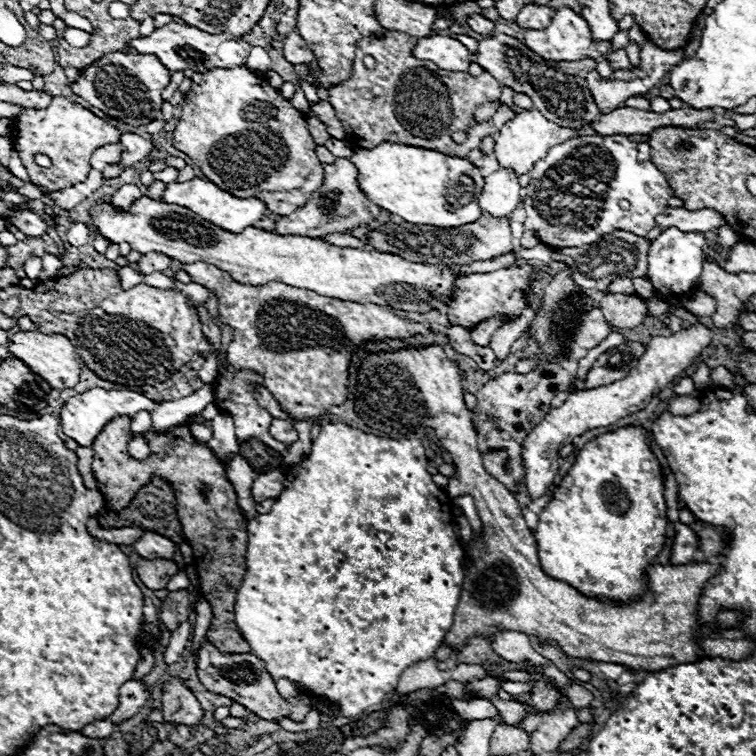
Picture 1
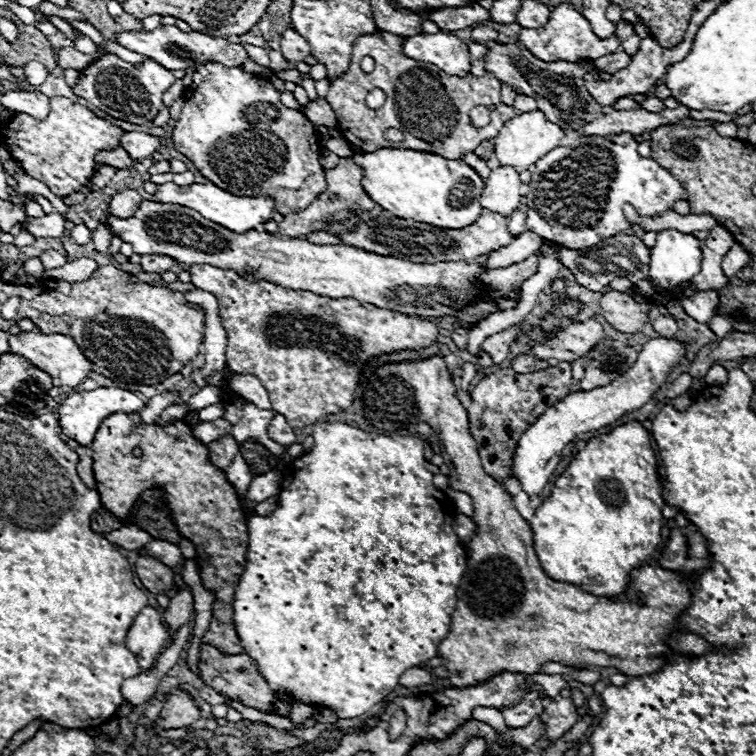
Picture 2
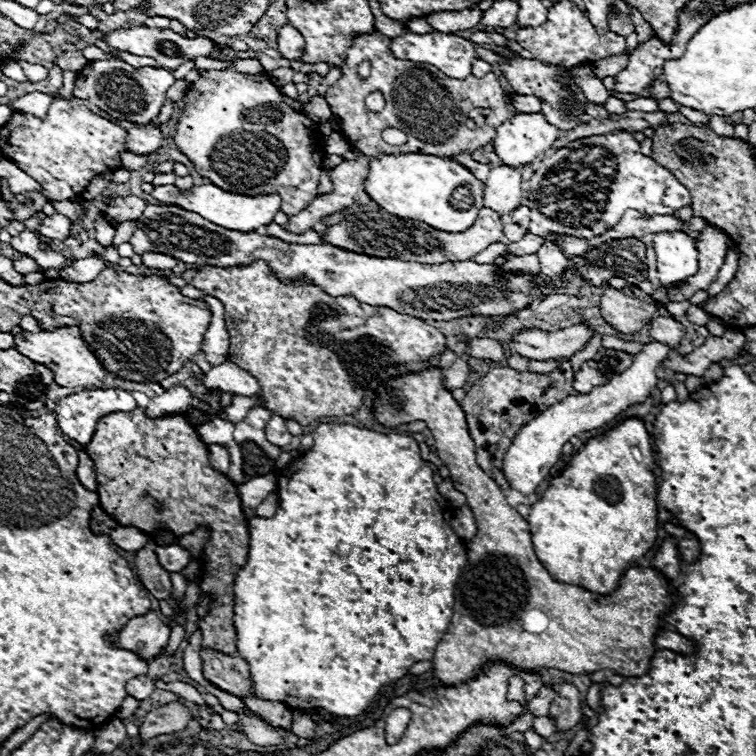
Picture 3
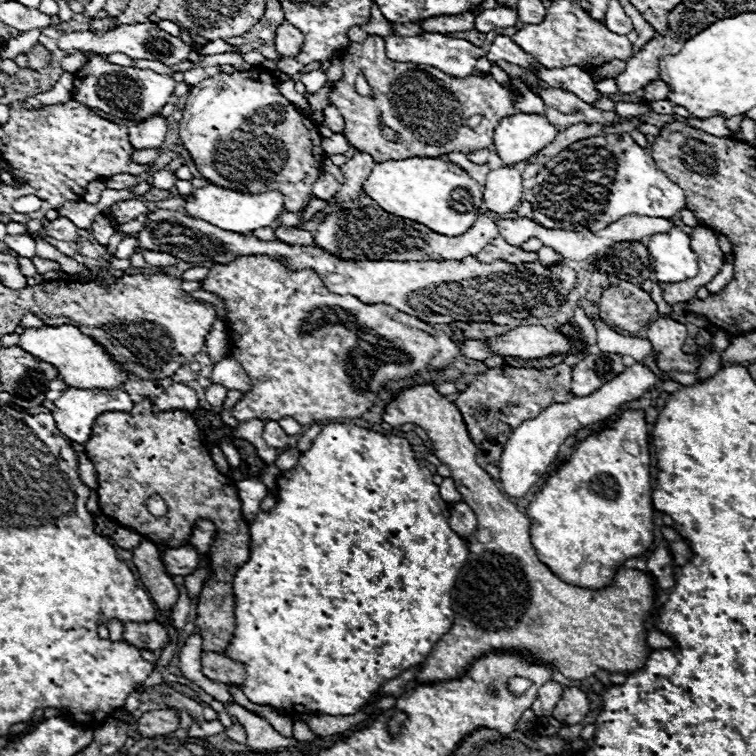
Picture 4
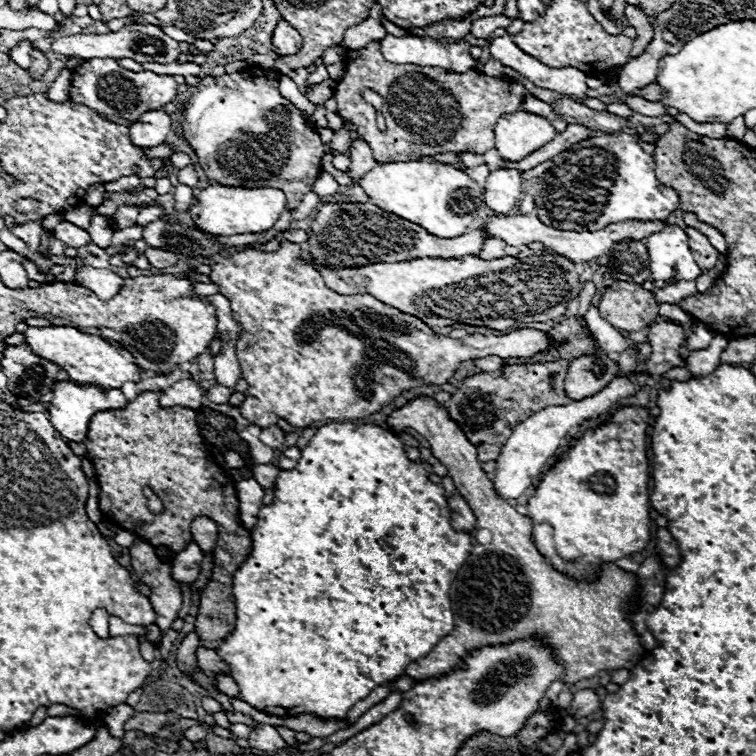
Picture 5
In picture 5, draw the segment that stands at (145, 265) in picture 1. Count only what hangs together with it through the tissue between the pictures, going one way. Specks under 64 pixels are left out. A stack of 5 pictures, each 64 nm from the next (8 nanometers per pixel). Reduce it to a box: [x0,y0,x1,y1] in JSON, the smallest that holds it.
[146,248,178,268]

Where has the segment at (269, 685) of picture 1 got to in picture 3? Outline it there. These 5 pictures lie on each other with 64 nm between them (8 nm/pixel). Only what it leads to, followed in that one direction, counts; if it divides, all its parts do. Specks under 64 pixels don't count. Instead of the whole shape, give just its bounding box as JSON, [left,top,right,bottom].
[202,648,314,738]

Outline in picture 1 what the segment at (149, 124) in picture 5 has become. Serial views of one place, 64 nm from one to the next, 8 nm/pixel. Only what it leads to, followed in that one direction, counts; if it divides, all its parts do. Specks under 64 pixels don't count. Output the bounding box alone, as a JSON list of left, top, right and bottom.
[120,132,152,160]

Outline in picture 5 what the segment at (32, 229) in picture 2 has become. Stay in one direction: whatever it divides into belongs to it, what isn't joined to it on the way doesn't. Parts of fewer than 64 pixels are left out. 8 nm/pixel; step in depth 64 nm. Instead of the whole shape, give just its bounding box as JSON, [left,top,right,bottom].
[52,220,88,248]

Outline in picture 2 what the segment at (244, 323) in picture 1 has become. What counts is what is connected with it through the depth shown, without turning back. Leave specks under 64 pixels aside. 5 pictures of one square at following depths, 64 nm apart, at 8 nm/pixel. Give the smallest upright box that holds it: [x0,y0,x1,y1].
[188,264,438,428]

